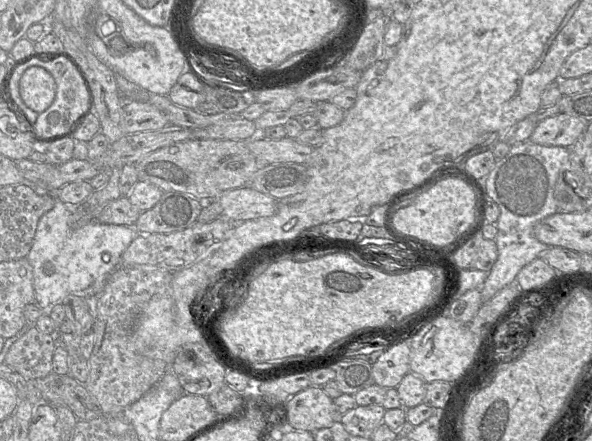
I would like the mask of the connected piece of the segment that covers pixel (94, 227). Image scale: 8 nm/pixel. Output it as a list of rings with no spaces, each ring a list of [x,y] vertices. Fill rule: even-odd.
[[[29,182],[29,183],[27,183],[27,186],[31,187],[38,195],[41,195],[41,196],[42,195],[50,195],[55,200],[54,207],[40,218],[37,228],[36,228],[36,233],[34,236],[31,250],[27,256],[27,259],[33,269],[33,286],[34,286],[34,291],[35,291],[35,303],[41,309],[43,309],[45,312],[47,312],[47,310],[50,307],[52,307],[53,305],[58,304],[58,303],[62,304],[63,299],[69,294],[74,294],[76,296],[80,296],[80,292],[87,289],[88,287],[90,287],[93,283],[104,283],[104,286],[105,286],[106,280],[108,279],[108,277],[110,276],[112,271],[116,267],[118,267],[122,254],[128,248],[128,246],[130,245],[132,240],[135,238],[136,234],[141,234],[141,233],[136,232],[134,227],[115,225],[115,224],[103,224],[98,221],[91,221],[87,225],[82,226],[80,228],[71,228],[69,225],[69,218],[72,214],[73,208],[77,205],[63,203],[60,199],[58,199],[56,197],[56,192],[52,192],[49,189],[47,189],[41,185],[36,185],[32,182]]]

